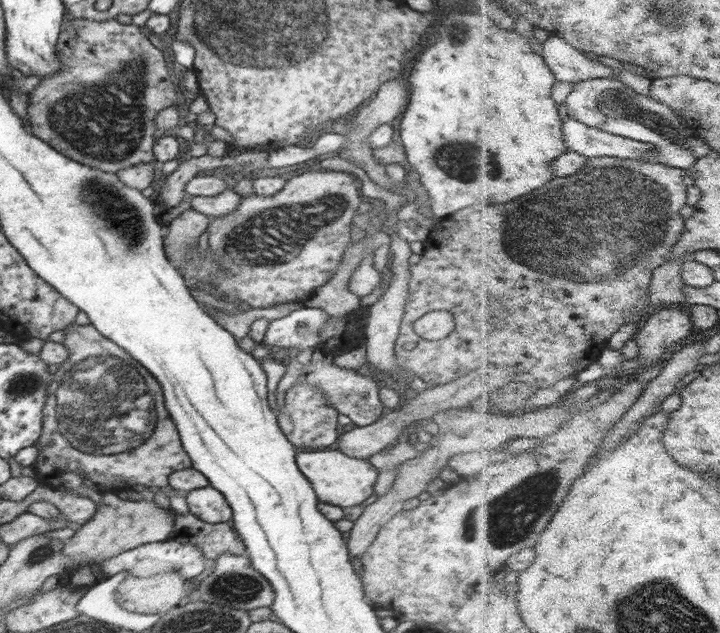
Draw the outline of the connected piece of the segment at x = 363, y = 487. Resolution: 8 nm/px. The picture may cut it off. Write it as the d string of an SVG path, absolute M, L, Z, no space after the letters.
M339 450L322 452L300 452L296 455L299 471L311 482L312 488L320 501L346 508L365 504L374 496L374 482L379 470L366 459L349 457Z

